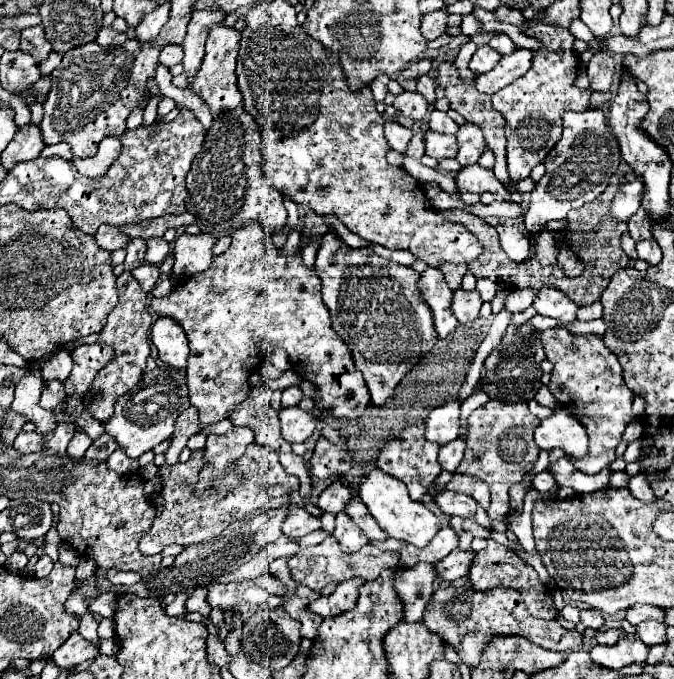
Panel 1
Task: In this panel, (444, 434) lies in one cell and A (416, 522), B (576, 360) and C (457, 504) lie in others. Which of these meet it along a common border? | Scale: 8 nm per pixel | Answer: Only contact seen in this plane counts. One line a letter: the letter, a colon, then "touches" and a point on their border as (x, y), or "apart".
A: apart
B: apart
C: apart

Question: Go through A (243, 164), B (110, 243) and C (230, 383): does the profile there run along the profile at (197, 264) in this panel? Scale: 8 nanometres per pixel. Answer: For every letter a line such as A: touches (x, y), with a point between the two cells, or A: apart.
A: touches (210, 233)
B: apart
C: touches (200, 272)

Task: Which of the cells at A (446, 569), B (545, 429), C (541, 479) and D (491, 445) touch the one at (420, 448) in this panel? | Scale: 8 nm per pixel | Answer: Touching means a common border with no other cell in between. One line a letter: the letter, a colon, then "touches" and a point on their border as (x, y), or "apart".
A: apart
B: apart
C: apart
D: apart

